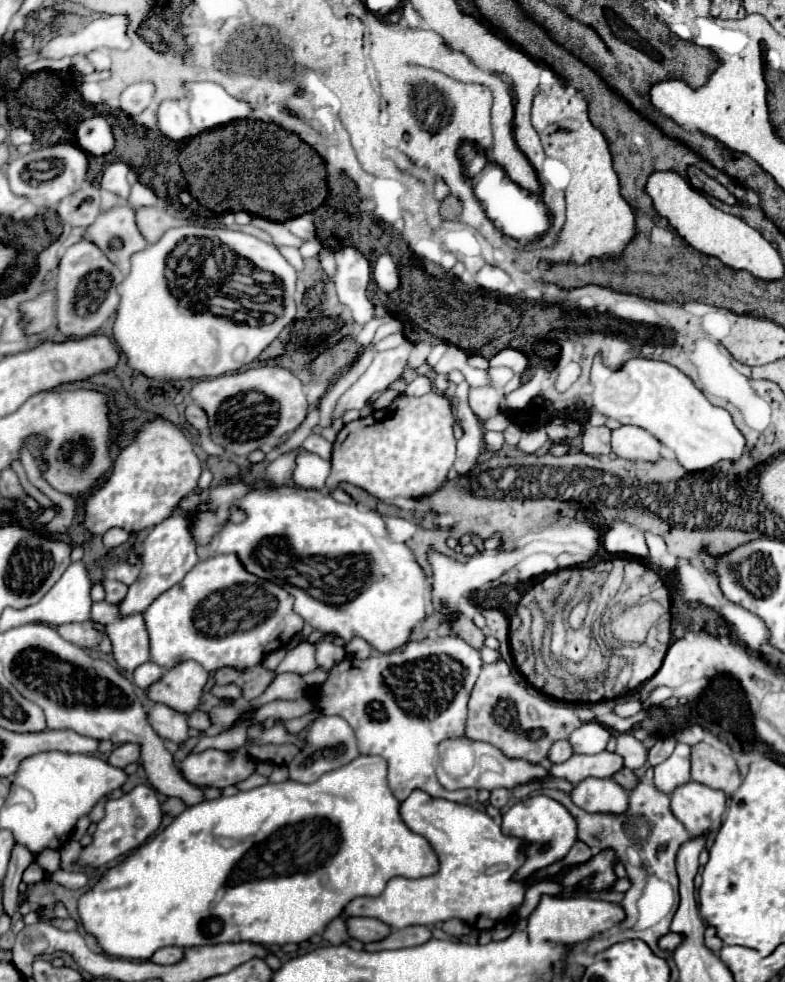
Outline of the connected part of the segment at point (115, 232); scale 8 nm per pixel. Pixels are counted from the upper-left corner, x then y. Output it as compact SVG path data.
M117 205L101 211L95 223L85 229L83 239L95 243L123 275L129 273L131 253L137 253L147 245L135 225L135 209L129 205Z

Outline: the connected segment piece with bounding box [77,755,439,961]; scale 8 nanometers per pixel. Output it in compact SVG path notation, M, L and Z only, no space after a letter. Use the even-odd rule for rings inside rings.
M361 755L355 761L339 769L333 769L331 773L325 773L315 783L297 783L297 781L265 783L249 791L239 791L237 795L231 795L231 797L217 797L211 801L201 801L185 809L181 815L177 815L157 837L143 843L135 853L119 861L115 867L105 869L103 875L97 879L97 883L87 893L83 893L77 901L79 923L89 935L97 939L105 955L119 957L119 959L131 959L131 961L137 961L137 959L147 961L153 957L157 949L167 947L167 945L177 945L185 949L201 947L201 945L217 945L217 943L241 943L241 941L251 941L259 945L285 945L285 943L307 941L315 933L321 935L327 923L339 917L339 913L343 911L343 905L347 905L351 897L363 897L363 895L377 897L379 893L383 893L383 885L387 885L387 877L399 877L399 875L401 877L425 877L427 873L435 873L435 865L439 865L439 861L435 861L435 853L431 853L431 845L427 845L427 839L419 837L417 833L411 833L411 829L403 825L399 817L399 801L393 797L385 777L387 777L387 763L383 761L383 757L363 757Z

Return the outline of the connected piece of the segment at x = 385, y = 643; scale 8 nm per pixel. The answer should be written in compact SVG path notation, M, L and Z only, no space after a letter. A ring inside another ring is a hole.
M281 485L275 489L251 491L237 507L245 513L241 523L225 521L215 539L215 553L235 553L241 565L295 597L295 613L313 629L335 633L345 643L353 637L365 639L381 653L401 649L415 623L427 617L425 601L431 591L415 555L405 543L391 543L383 517L375 511L361 511L355 503L339 503L317 489Z

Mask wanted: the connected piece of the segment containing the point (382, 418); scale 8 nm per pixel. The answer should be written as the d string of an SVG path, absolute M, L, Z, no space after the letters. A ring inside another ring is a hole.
M435 391L423 397L401 395L389 409L347 423L333 445L333 469L325 491L335 489L339 483L351 483L377 499L417 499L433 493L449 477L455 463L453 423L451 401Z

